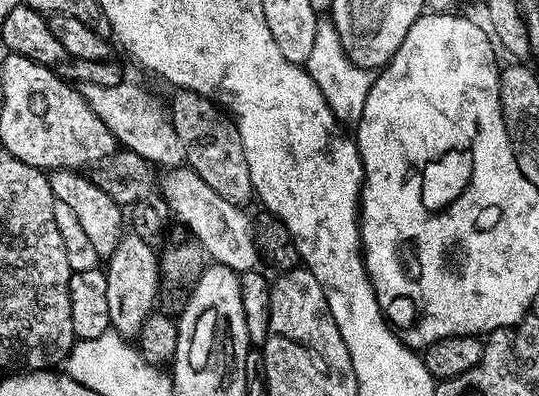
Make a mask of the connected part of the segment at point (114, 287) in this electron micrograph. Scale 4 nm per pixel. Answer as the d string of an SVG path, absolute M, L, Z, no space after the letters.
M133 232L123 233L116 252L105 263L108 280L108 316L114 331L127 340L137 339L144 320L155 313L154 301L158 298L160 258L155 247L149 246Z

